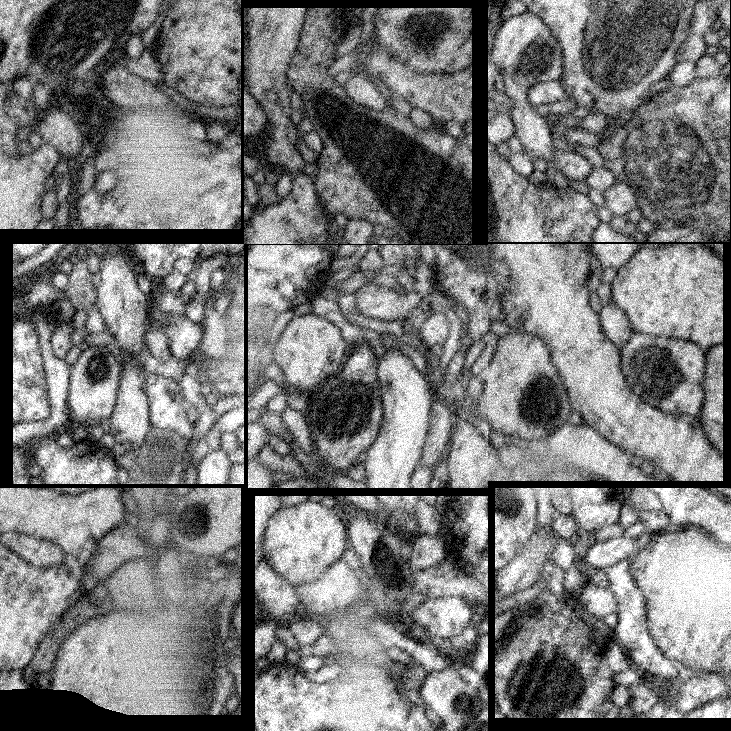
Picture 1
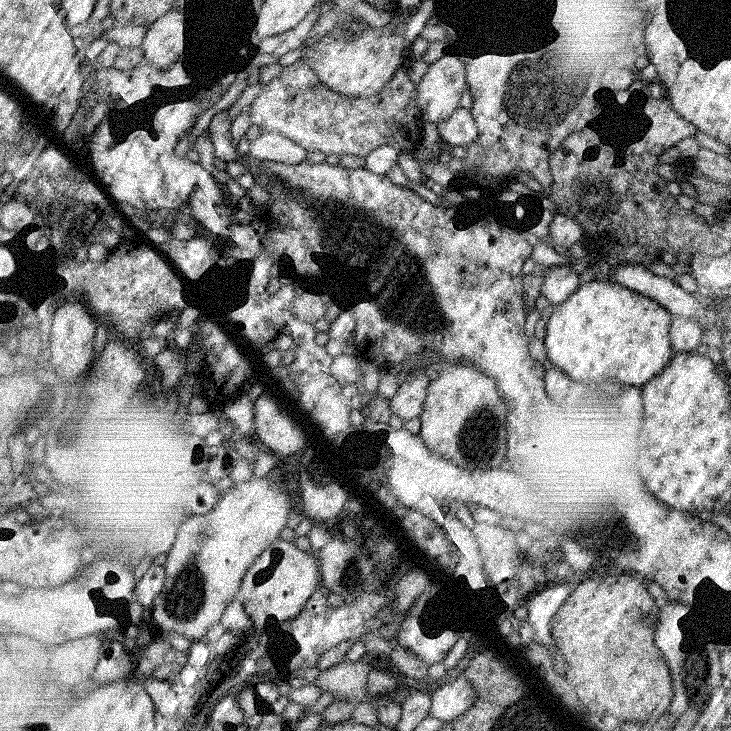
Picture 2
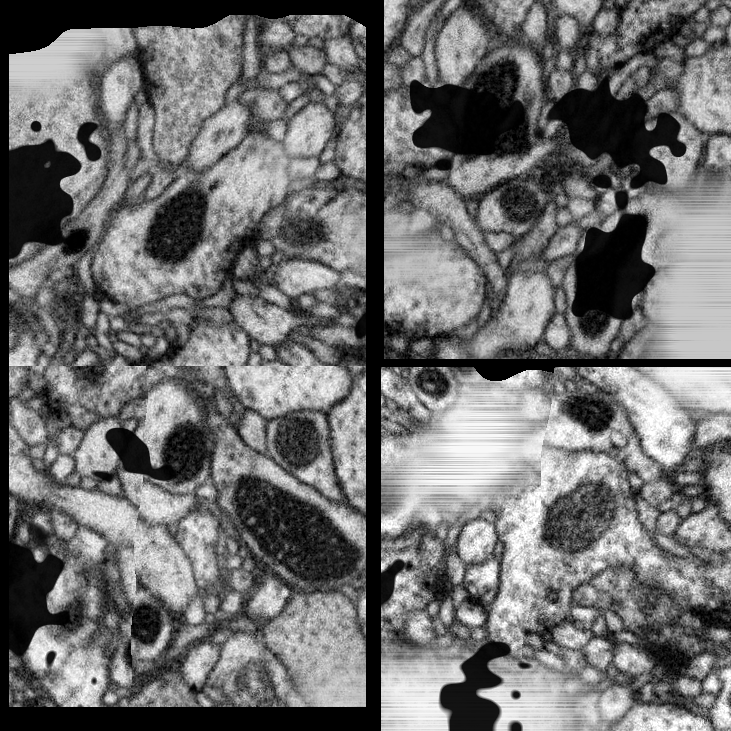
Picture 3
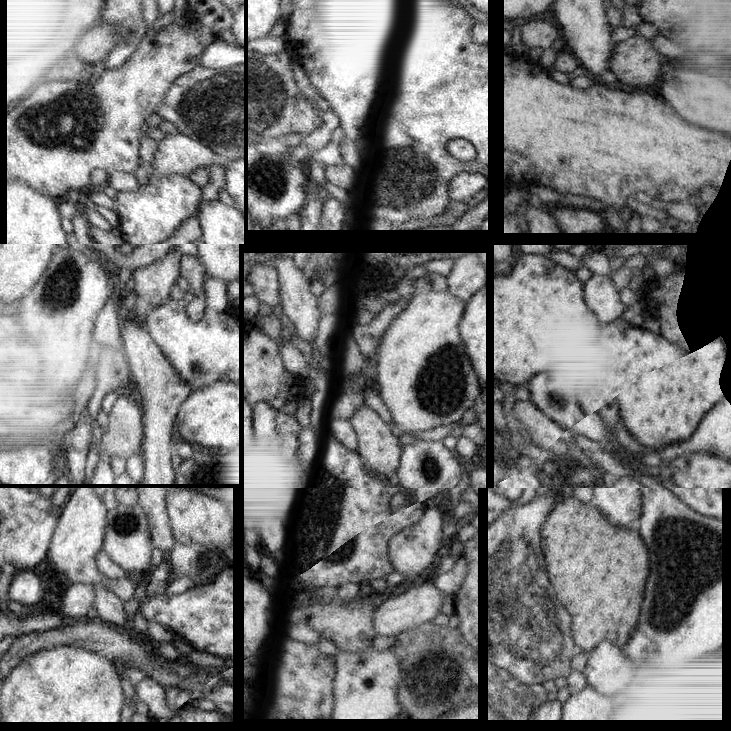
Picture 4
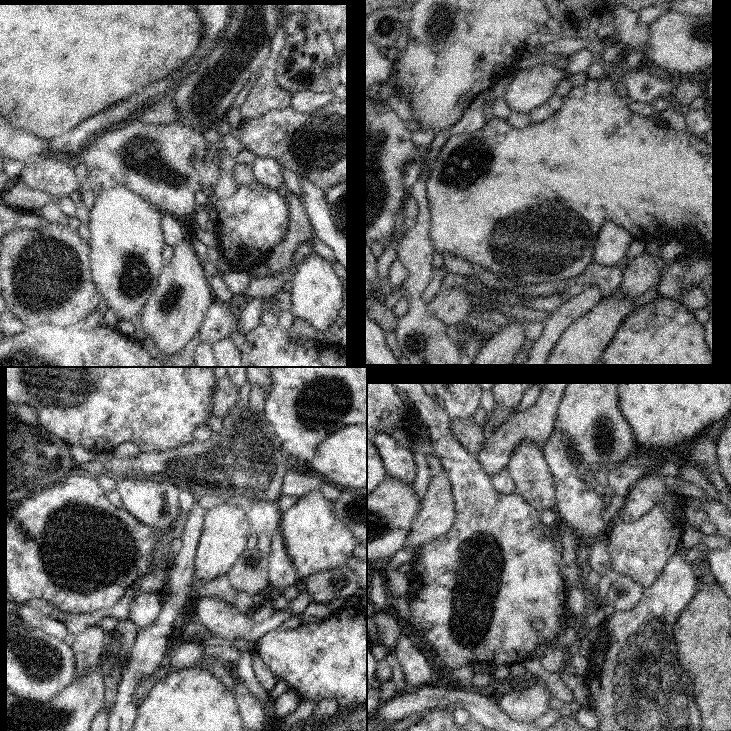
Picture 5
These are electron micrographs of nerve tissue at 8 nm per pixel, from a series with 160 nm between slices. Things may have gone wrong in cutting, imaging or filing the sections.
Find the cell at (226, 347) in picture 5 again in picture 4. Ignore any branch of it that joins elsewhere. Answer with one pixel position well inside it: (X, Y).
(163, 392)

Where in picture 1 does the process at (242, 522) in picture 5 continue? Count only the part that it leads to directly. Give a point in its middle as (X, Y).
(76, 523)

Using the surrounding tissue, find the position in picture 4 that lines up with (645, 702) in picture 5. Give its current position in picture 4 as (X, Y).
(522, 606)

